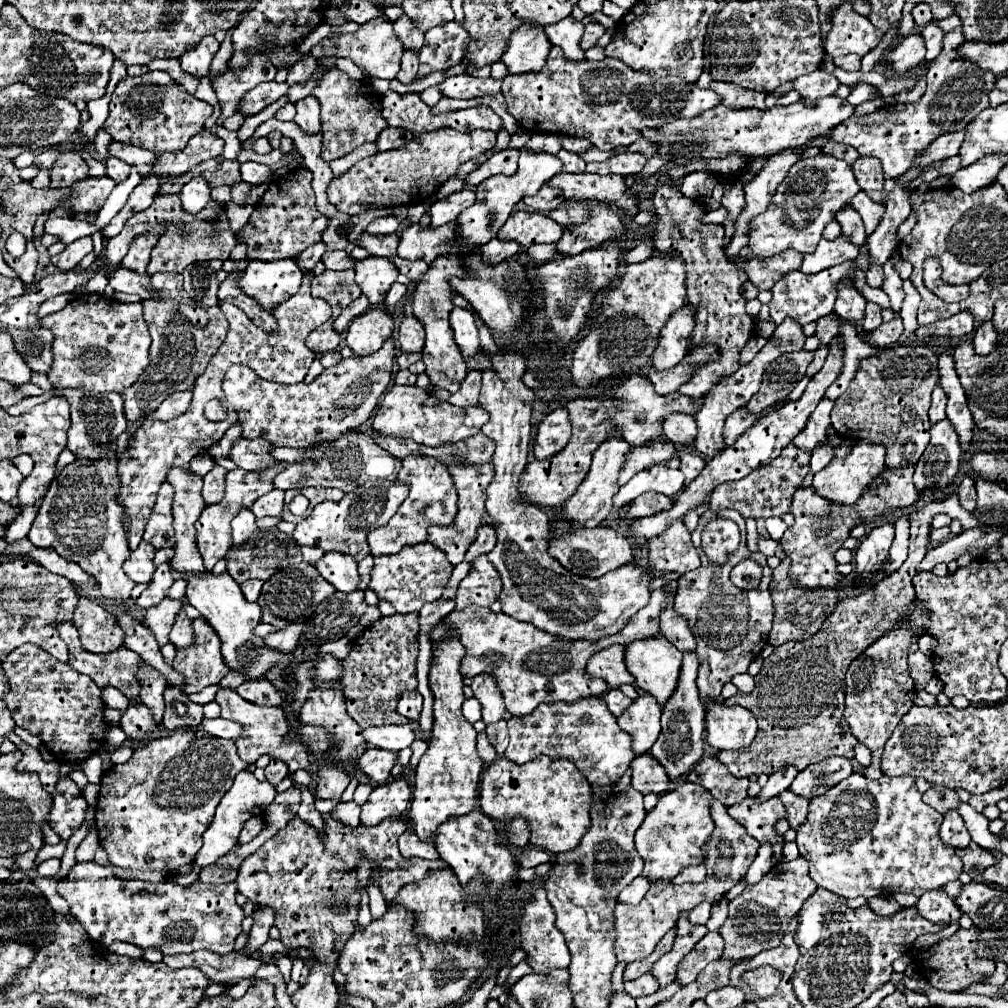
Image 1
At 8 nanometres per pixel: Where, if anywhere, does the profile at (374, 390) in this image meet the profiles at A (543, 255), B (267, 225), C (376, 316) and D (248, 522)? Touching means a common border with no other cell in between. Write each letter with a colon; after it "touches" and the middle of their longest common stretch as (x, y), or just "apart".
A: apart
B: apart
C: touches (376, 350)
D: apart

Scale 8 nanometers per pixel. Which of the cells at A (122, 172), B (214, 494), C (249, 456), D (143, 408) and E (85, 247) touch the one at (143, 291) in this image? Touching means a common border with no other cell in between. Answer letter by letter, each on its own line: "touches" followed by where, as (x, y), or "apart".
A: apart
B: apart
C: apart
D: touches (154, 289)
E: apart

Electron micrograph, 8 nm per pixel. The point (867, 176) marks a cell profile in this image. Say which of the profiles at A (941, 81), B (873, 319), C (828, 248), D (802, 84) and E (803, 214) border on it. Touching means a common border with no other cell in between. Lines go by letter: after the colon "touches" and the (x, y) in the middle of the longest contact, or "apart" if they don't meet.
A: touches (880, 163)
B: apart
C: apart
D: apart
E: touches (855, 178)

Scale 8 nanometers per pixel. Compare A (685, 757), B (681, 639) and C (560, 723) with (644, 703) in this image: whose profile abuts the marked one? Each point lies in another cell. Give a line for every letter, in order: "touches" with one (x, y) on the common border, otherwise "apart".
A: touches (659, 730)
B: apart
C: touches (627, 734)

